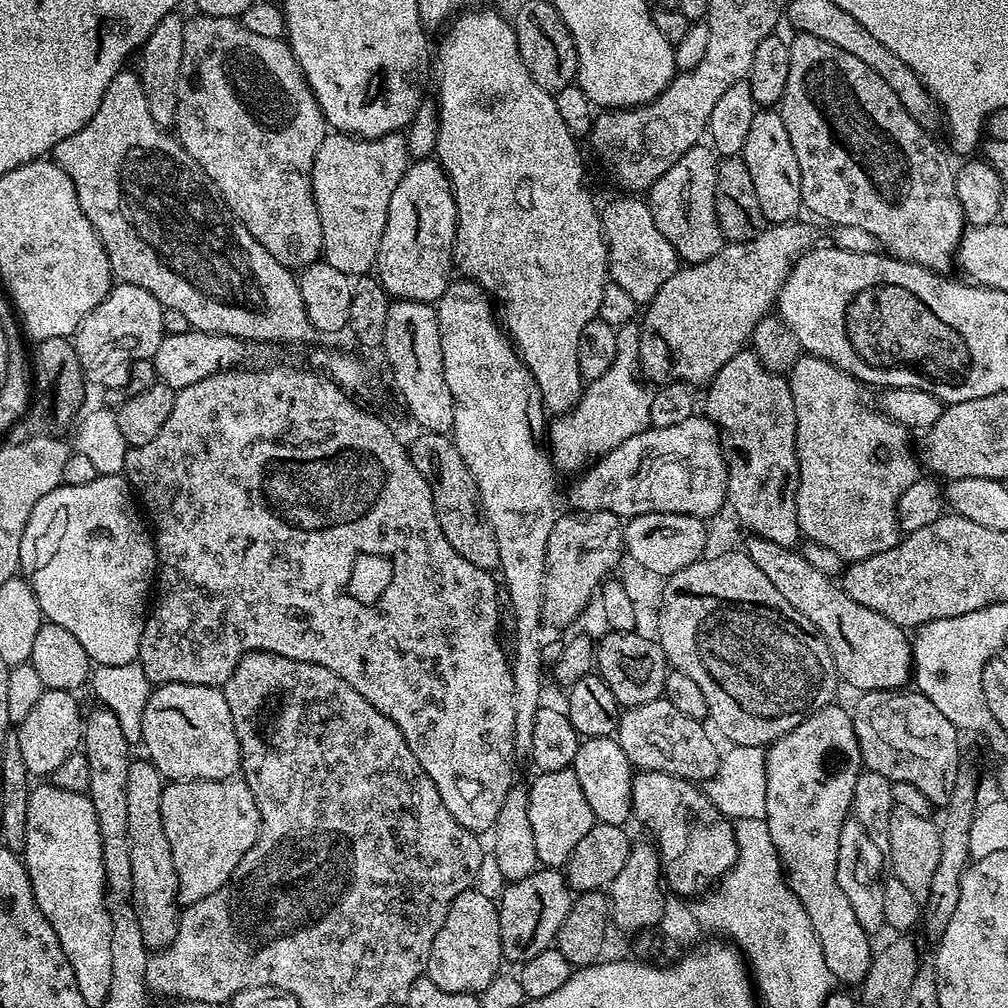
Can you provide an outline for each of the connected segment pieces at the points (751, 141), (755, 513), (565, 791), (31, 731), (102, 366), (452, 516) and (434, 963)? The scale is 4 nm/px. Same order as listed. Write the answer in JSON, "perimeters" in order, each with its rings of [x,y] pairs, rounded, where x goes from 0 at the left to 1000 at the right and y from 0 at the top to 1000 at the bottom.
{"perimeters":[[[[751,110],[748,121],[744,121],[744,133],[736,154],[748,180],[752,204],[756,204],[759,219],[763,223],[787,221],[798,206],[796,173],[792,169],[792,157],[788,157],[788,145],[784,145],[784,133],[780,133],[773,110]]],[[[735,347],[700,383],[697,412],[713,425],[722,464],[721,499],[743,529],[777,544],[795,539],[790,505],[792,454],[788,395],[775,370],[760,367],[745,347]]],[[[566,762],[536,766],[533,771],[524,782],[526,818],[530,823],[533,851],[539,860],[556,863],[563,858],[565,847],[569,847],[569,839],[585,827],[587,818],[592,814]]],[[[49,683],[38,692],[30,708],[19,718],[17,730],[22,742],[23,755],[29,771],[48,772],[54,764],[58,764],[63,753],[69,752],[81,738],[81,705],[76,691],[65,685]]],[[[116,281],[105,296],[81,315],[73,334],[77,359],[88,378],[103,377],[110,369],[126,366],[137,356],[150,356],[164,333],[163,305],[141,284]]],[[[422,428],[416,432],[410,440],[404,441],[405,453],[427,482],[431,506],[435,510],[438,530],[442,530],[442,538],[446,538],[446,542],[450,542],[450,546],[454,546],[462,558],[470,558],[470,562],[475,563],[495,564],[494,538],[488,523],[484,521],[483,511],[476,499],[476,487],[470,478],[470,470],[466,470],[466,462],[458,458],[458,450],[454,450],[447,432]]],[[[465,883],[454,887],[450,895],[446,895],[446,903],[442,907],[442,915],[438,915],[438,923],[431,931],[431,938],[427,938],[427,950],[423,967],[426,972],[435,978],[435,982],[443,984],[466,984],[474,986],[490,974],[490,970],[497,967],[498,953],[498,927],[496,926],[496,903],[492,893],[482,891],[481,888]]]]}

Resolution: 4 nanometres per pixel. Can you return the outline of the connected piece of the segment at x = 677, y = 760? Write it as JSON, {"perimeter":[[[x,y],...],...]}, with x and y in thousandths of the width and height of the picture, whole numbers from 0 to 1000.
{"perimeter":[[[656,692],[622,703],[616,709],[609,733],[617,740],[617,748],[621,748],[628,763],[660,766],[678,774],[697,776],[713,764],[715,753],[715,747],[710,746],[710,738],[706,735],[707,727],[698,720],[695,715],[681,712],[681,708],[676,708],[672,702],[665,700],[663,694]]]}

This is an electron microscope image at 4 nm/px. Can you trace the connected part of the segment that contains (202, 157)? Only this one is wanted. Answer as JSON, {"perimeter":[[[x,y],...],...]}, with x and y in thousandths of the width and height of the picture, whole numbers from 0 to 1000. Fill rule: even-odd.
{"perimeter":[[[191,15],[191,20],[188,19],[183,26],[183,49],[181,50],[181,69],[179,70],[179,80],[177,81],[177,109],[175,110],[175,121],[173,124],[174,134],[179,143],[192,161],[212,181],[212,185],[220,192],[222,202],[232,211],[248,228],[248,232],[280,264],[291,268],[301,268],[308,262],[318,257],[321,241],[319,240],[319,220],[315,216],[315,204],[312,200],[310,191],[310,170],[312,169],[312,157],[315,153],[315,145],[319,145],[323,134],[323,120],[315,101],[312,97],[309,85],[304,81],[296,62],[292,58],[290,48],[286,45],[285,39],[264,38],[263,35],[252,34],[244,26],[239,24],[237,19],[212,18],[211,16]]]}

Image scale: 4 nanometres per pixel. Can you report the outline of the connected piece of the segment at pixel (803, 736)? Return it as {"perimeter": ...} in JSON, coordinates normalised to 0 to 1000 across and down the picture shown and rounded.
{"perimeter":[[[832,697],[820,698],[815,704],[804,708],[788,724],[784,724],[776,732],[761,739],[759,752],[760,768],[760,810],[764,831],[772,843],[774,857],[778,861],[778,869],[782,878],[792,892],[796,901],[804,911],[804,919],[808,919],[808,927],[812,927],[812,935],[815,938],[815,950],[819,950],[819,958],[823,958],[826,969],[834,976],[851,978],[859,970],[865,957],[867,939],[863,934],[863,926],[855,923],[847,903],[843,903],[843,894],[835,887],[835,879],[829,874],[831,863],[831,831],[835,827],[835,819],[842,813],[847,792],[847,780],[855,765],[853,753],[853,737],[847,728],[847,716],[844,705],[839,701],[832,702]]]}

